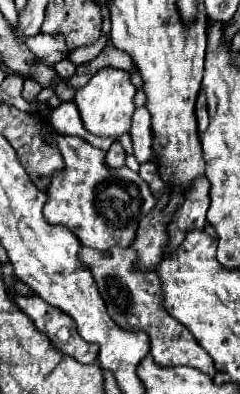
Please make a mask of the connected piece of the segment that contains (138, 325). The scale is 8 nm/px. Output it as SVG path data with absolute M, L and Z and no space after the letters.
M112 246L108 252L94 250L94 248L80 248L78 260L90 268L96 286L100 290L100 296L104 302L108 302L108 314L112 320L124 328L124 330L144 330L150 336L150 354L154 356L154 362L160 366L194 366L208 376L214 376L214 362L206 354L206 350L194 340L190 330L182 326L176 318L170 318L170 314L162 308L162 286L156 276L156 272L138 270L136 272L136 260L138 254L134 248L118 248Z

